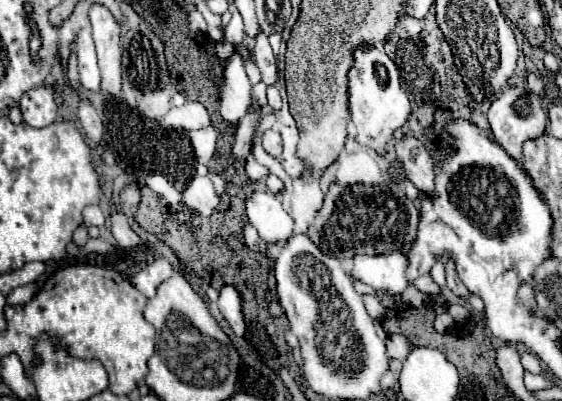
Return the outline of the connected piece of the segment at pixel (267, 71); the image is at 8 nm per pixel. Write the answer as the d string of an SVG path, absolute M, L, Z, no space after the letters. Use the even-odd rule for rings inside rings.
M259 30L255 36L255 48L253 48L253 62L259 66L263 82L271 84L277 82L277 58L271 52L271 46L267 42L267 36Z

